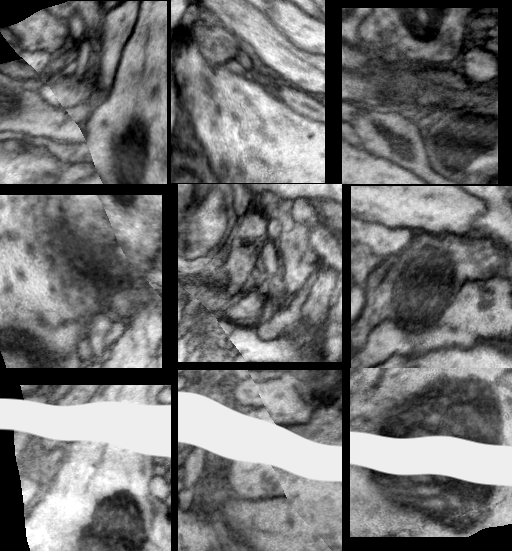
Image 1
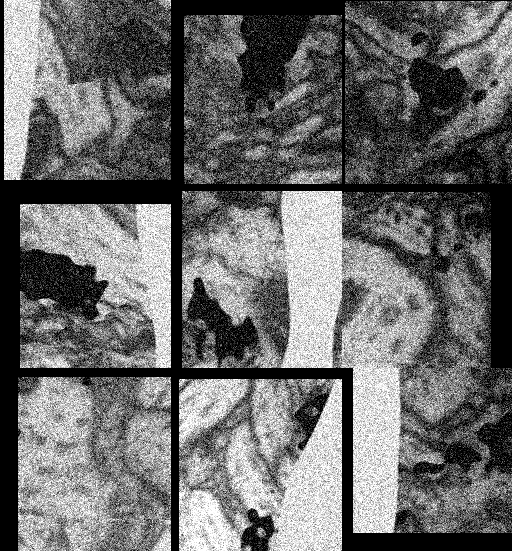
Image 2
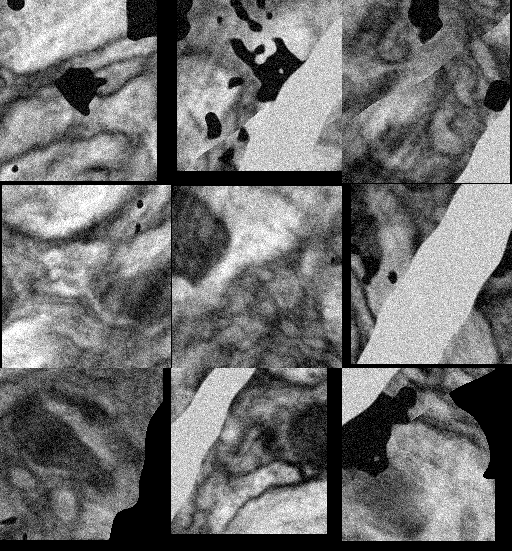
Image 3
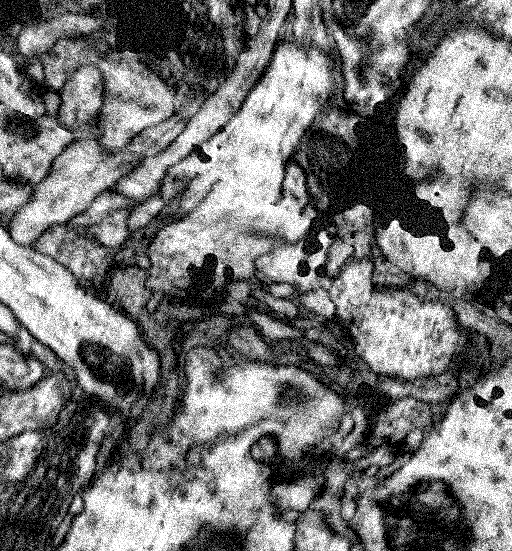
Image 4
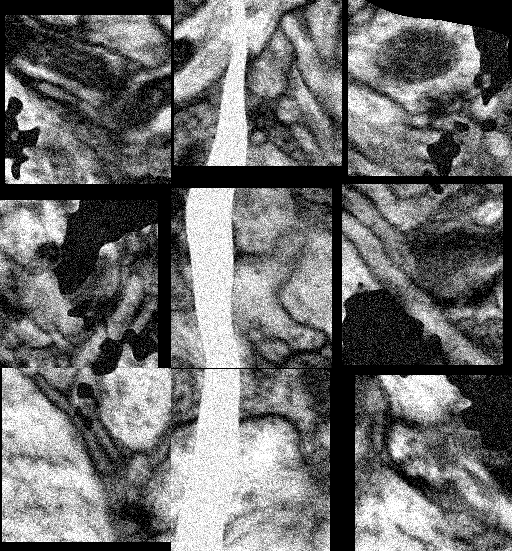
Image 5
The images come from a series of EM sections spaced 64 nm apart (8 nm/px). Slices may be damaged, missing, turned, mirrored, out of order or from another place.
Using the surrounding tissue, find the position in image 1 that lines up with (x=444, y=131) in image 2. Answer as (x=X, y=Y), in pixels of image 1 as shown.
(x=150, y=158)

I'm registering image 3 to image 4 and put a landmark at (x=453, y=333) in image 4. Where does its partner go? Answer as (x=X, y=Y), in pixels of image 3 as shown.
(x=218, y=59)

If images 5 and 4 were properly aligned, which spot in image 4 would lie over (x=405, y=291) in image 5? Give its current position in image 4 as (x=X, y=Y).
(x=237, y=82)

